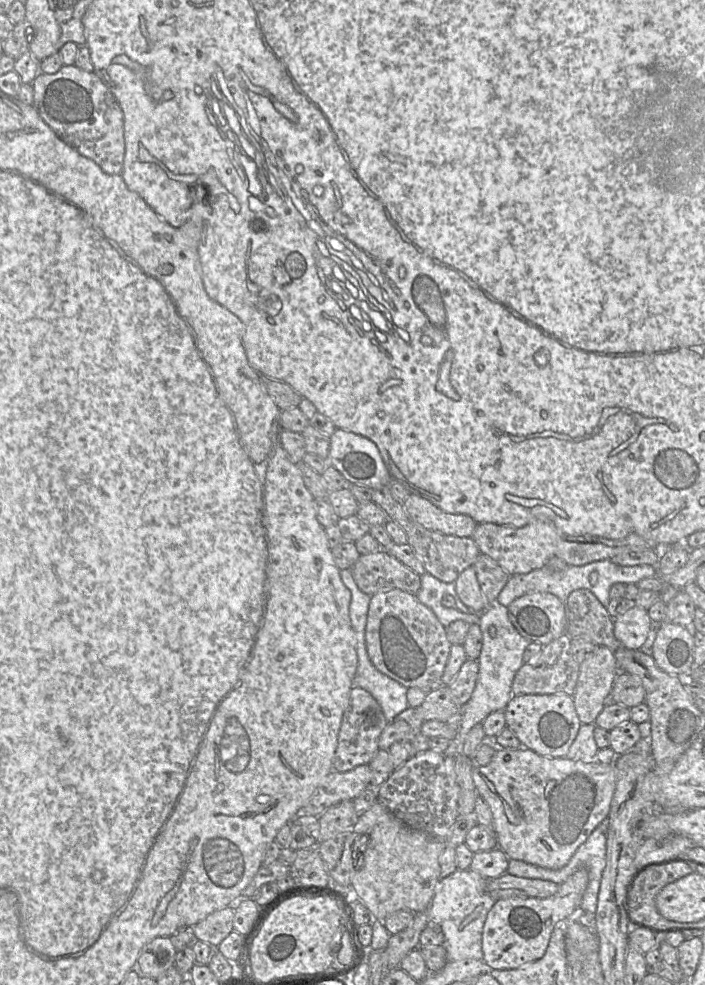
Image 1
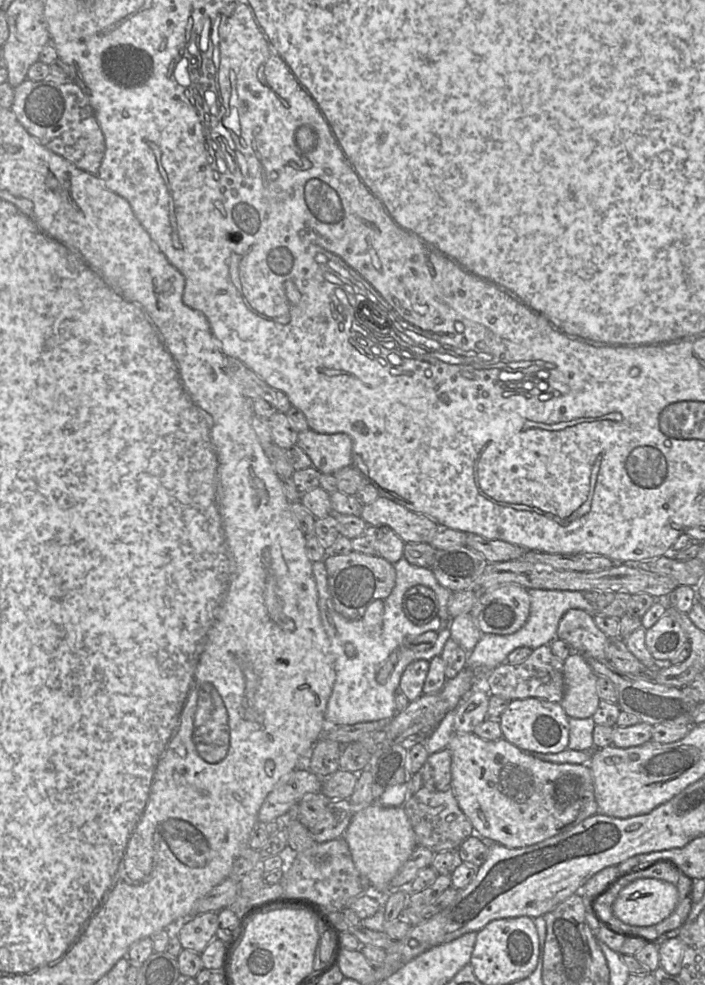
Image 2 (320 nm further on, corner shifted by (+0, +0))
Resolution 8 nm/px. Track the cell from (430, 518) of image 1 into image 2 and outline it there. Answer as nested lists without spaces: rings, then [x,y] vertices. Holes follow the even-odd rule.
[[[383,496],[363,506],[360,517],[368,525],[389,526],[404,543],[429,543],[441,529],[428,516],[413,512]]]

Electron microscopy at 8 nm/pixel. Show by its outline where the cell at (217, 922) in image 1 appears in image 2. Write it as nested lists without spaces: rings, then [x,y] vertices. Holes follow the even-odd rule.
[[[206,912],[189,917],[179,931],[182,948],[202,953],[215,938],[217,927],[218,912]]]

